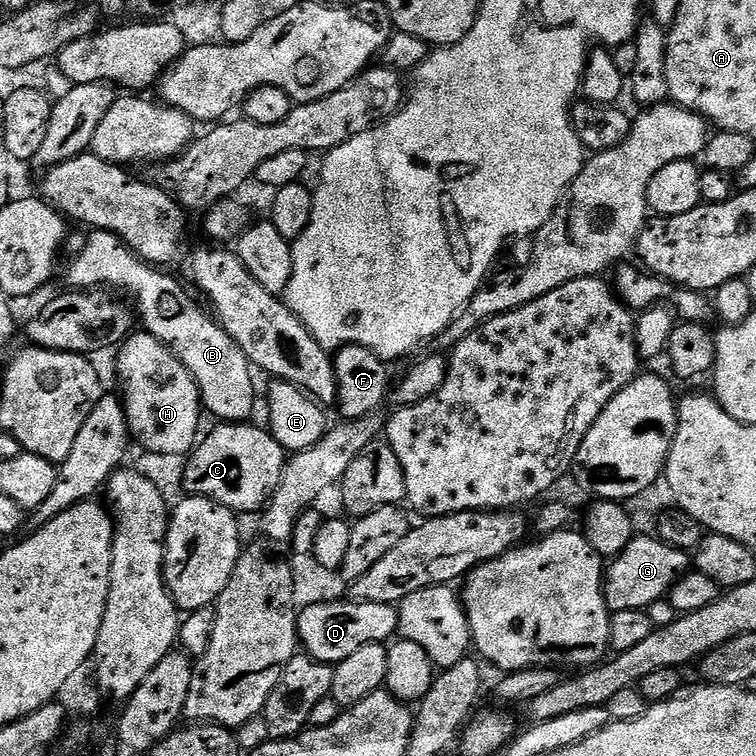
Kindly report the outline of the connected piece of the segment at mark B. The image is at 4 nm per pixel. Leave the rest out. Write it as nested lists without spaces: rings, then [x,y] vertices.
[[[95,230],[87,233],[84,245],[76,252],[76,257],[68,264],[68,280],[73,289],[76,290],[96,290],[101,286],[111,286],[113,289],[125,288],[128,292],[136,295],[135,311],[138,313],[138,320],[142,323],[143,331],[149,332],[154,338],[158,338],[165,346],[173,352],[190,370],[190,374],[196,379],[196,385],[200,391],[200,402],[205,409],[208,408],[220,422],[248,422],[253,419],[252,411],[256,408],[256,380],[252,363],[242,354],[238,342],[226,334],[226,330],[220,321],[208,316],[200,309],[200,304],[191,296],[184,292],[184,288],[172,276],[167,276],[167,271],[153,266],[146,260],[140,259],[135,252],[126,244],[122,244],[118,237],[109,232],[97,232]]]

